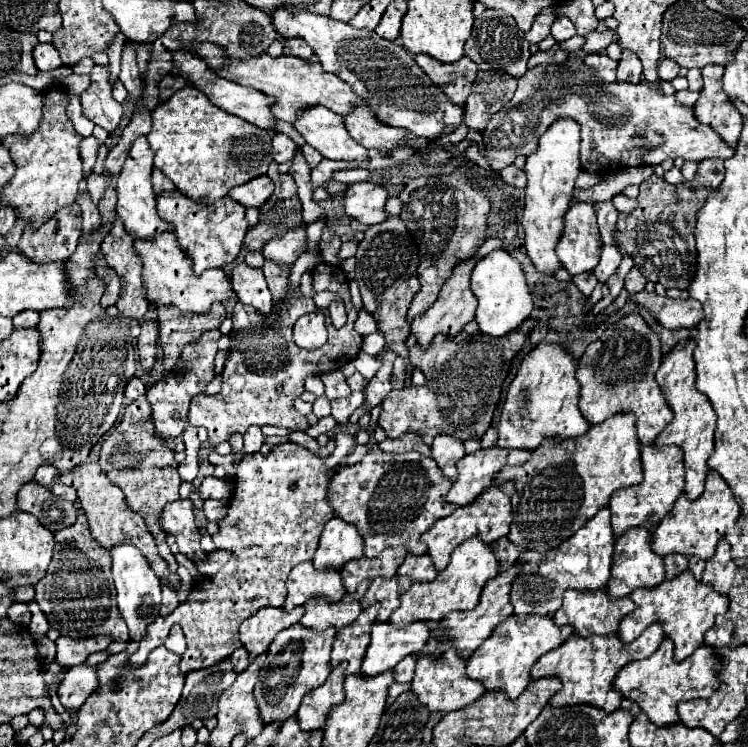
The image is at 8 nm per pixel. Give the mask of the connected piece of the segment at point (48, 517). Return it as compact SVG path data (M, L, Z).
M36 480L24 482L18 490L18 508L34 514L42 526L56 532L74 522L74 508L70 502L56 498L50 490L40 486Z

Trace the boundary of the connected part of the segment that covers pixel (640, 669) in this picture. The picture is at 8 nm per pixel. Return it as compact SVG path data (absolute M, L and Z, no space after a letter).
M666 638L660 648L646 660L628 662L614 680L616 690L620 690L626 698L632 698L640 704L640 708L648 714L648 718L658 726L668 726L678 720L676 704L680 700L694 700L694 698L708 698L706 692L716 692L716 678L722 668L720 656L708 644L702 644L682 662L674 660L674 646L672 640Z

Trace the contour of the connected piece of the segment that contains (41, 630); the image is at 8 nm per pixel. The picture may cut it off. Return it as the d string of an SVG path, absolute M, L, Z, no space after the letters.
M34 600L26 602L26 606L28 606L28 610L32 612L32 622L30 622L28 630L32 632L32 638L34 638L34 640L40 640L40 638L42 638L42 636L46 636L46 632L50 630L48 620L44 618L44 614L42 614L40 606L38 606Z

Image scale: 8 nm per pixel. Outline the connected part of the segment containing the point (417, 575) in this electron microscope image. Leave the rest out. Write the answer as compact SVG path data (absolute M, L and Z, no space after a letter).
M408 552L404 564L398 568L398 574L410 576L412 580L434 580L436 578L436 568L432 564L432 558L428 554L412 554Z

